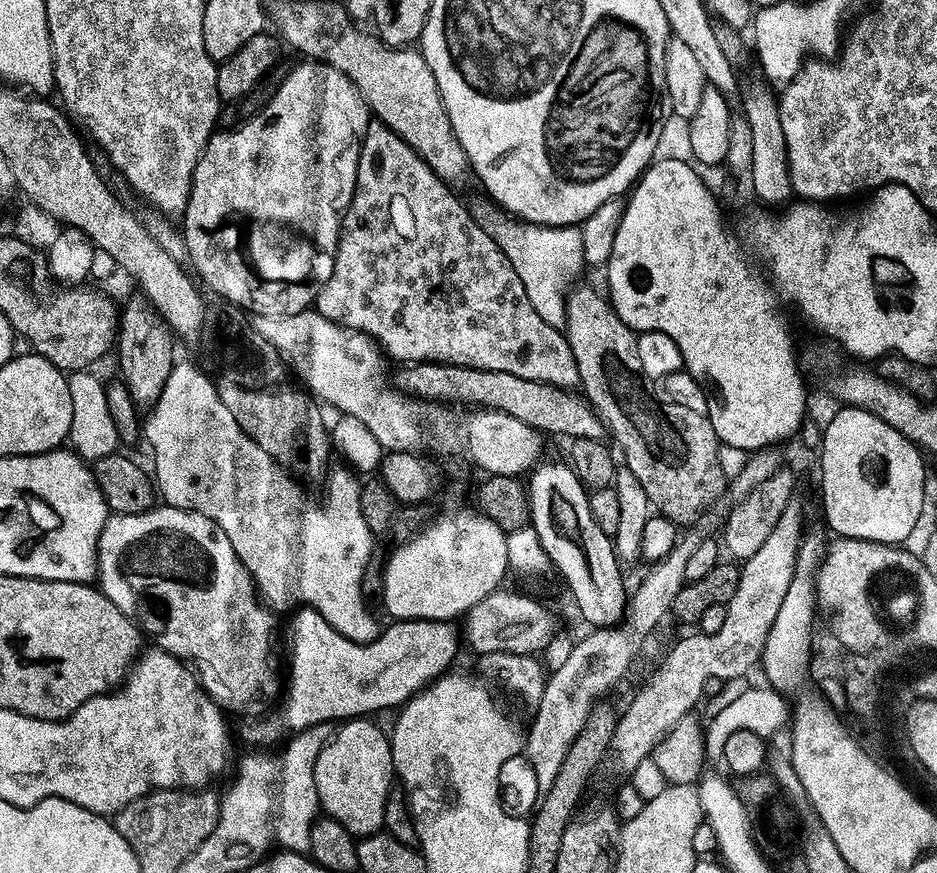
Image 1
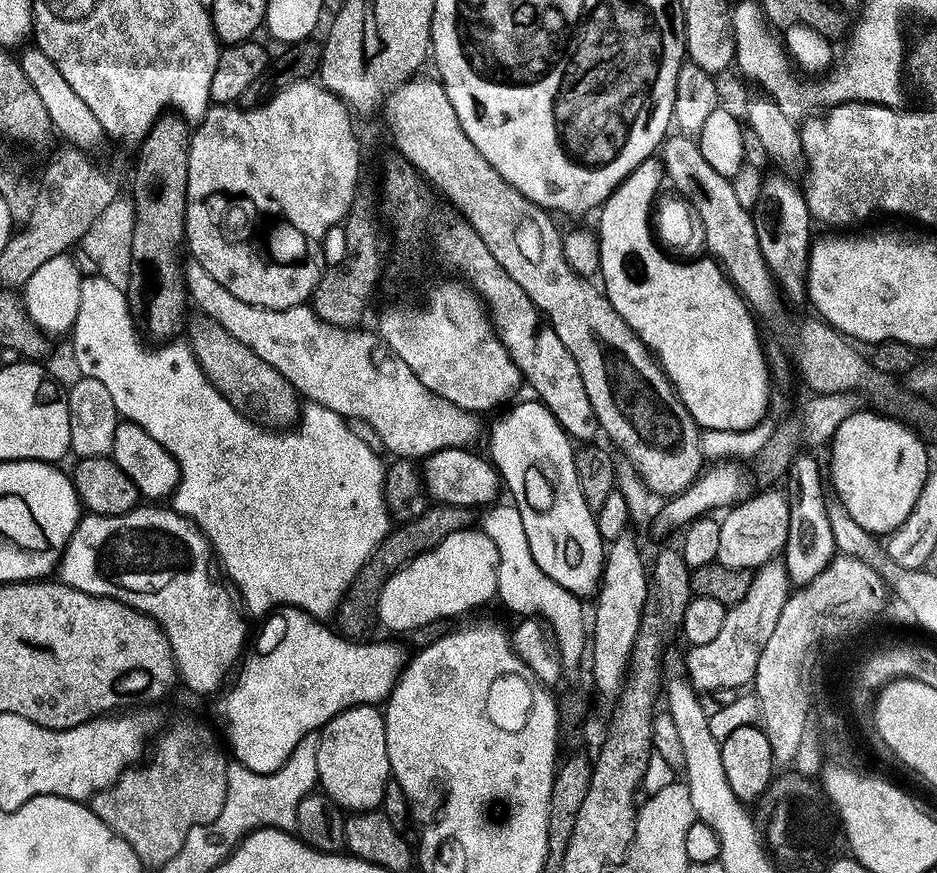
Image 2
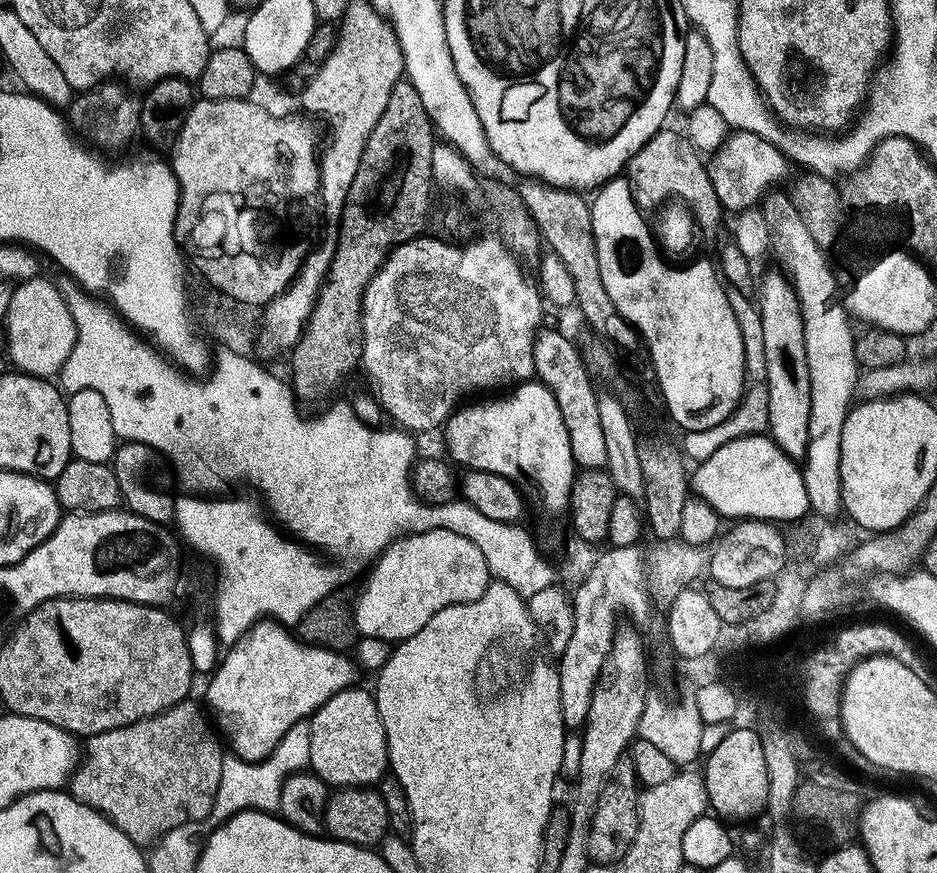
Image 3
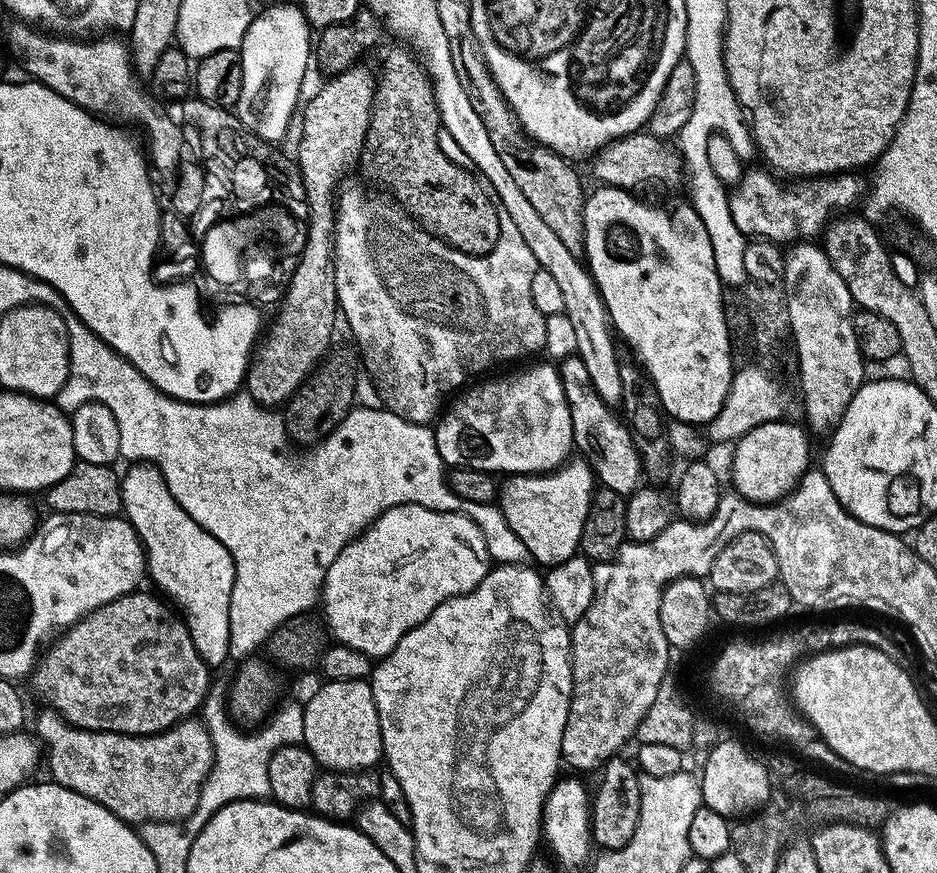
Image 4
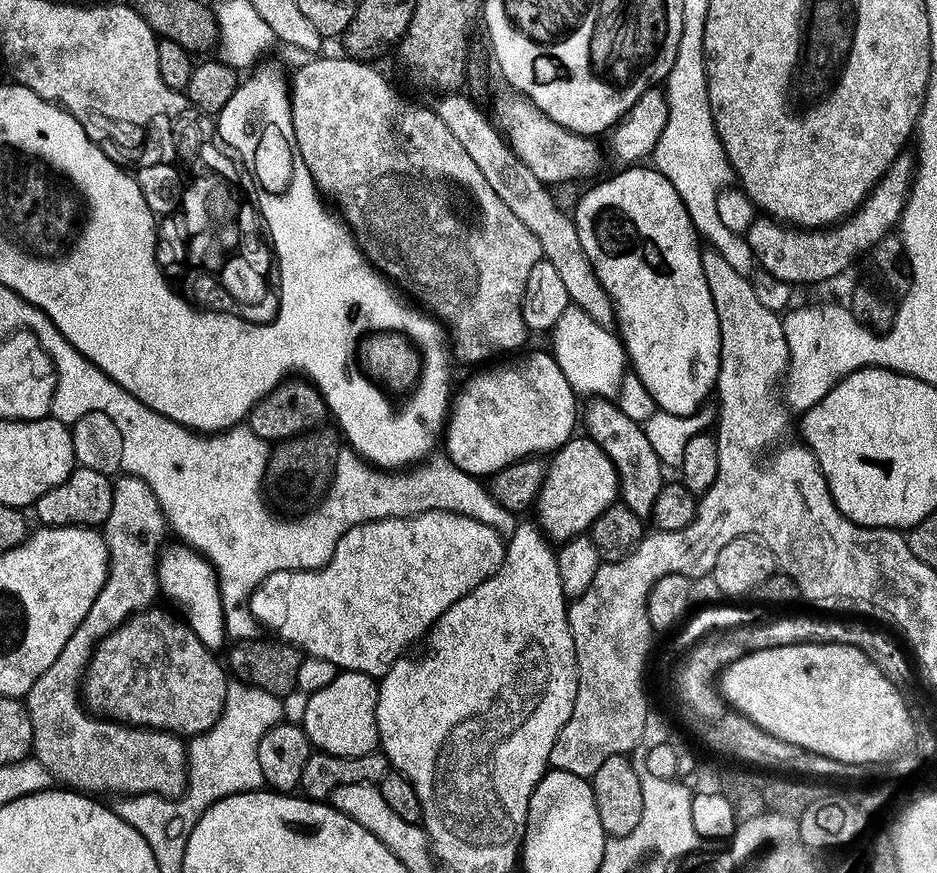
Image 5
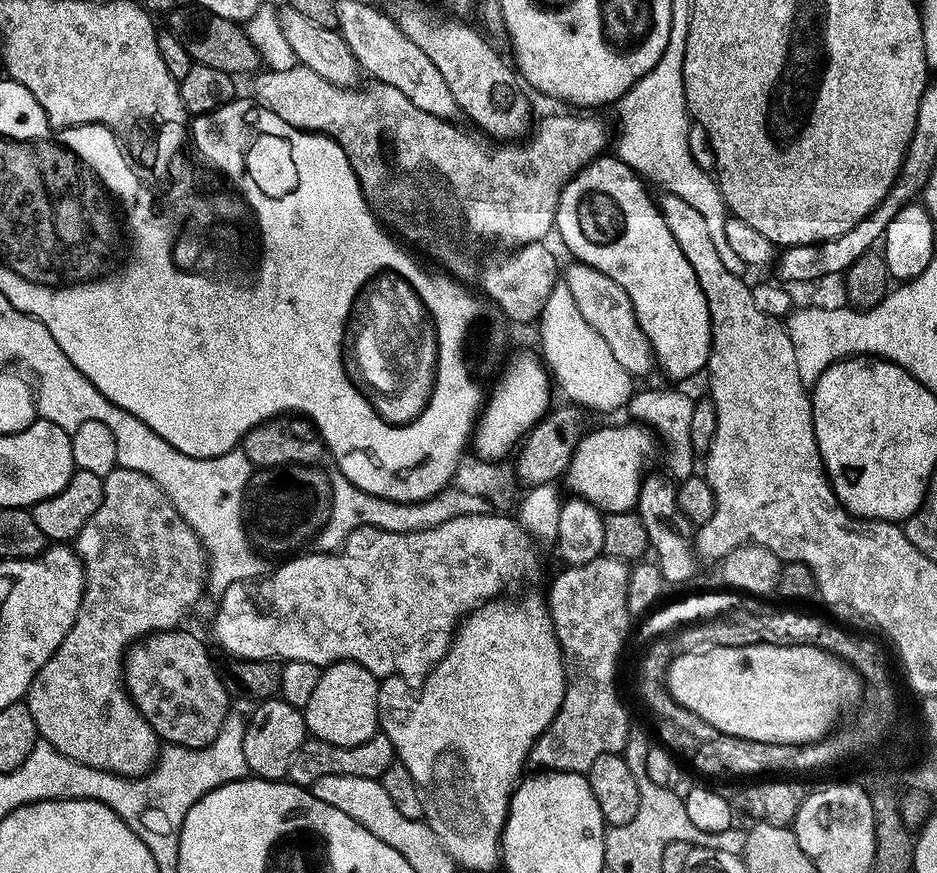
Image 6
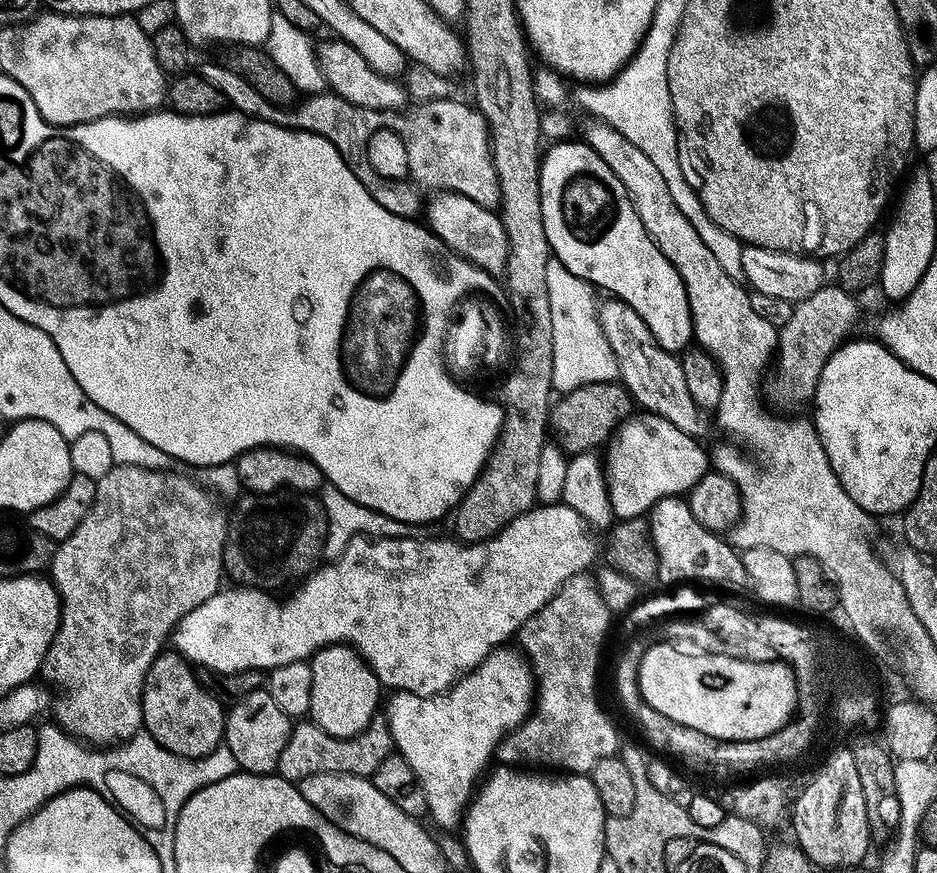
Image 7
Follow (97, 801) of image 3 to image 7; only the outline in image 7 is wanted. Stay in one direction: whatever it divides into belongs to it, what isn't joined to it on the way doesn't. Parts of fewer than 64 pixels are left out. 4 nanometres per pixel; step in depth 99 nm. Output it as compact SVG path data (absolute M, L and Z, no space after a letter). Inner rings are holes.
M115 465L110 473L106 474L96 483L94 506L89 514L83 518L82 523L70 534L69 538L59 541L55 545L56 553L51 553L52 573L50 579L56 585L56 592L60 595L60 625L56 636L48 646L44 655L42 676L53 689L61 688L61 692L54 696L54 712L56 708L55 723L63 728L69 736L89 746L115 746L127 741L133 736L141 735L144 727L144 711L140 705L140 695L144 693L144 675L152 665L153 653L143 652L134 641L128 640L131 636L144 636L147 632L160 632L164 627L175 625L194 606L202 606L206 598L215 592L221 591L222 577L224 576L224 544L228 535L228 516L218 506L219 501L199 481L163 469L150 469L146 467L130 467L128 465Z

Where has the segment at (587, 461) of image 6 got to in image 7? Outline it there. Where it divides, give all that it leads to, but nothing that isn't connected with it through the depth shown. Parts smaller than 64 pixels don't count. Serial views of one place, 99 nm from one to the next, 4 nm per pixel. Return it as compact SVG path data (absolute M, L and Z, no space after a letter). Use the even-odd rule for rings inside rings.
M641 411L633 414L616 429L606 445L608 457L603 457L604 476L607 480L609 501L612 504L613 517L621 521L643 517L651 513L652 508L667 496L683 497L702 478L710 468L710 456L699 439L674 426L674 422L666 422L666 418L656 416L652 412Z

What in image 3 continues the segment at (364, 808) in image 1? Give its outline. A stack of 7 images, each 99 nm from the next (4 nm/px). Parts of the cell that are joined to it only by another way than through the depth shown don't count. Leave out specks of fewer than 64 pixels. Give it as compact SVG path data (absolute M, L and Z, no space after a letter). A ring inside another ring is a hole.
M353 686L334 694L308 720L310 726L310 762L308 768L333 789L363 788L379 785L380 779L389 771L388 743L382 718L378 714L376 697L360 686Z

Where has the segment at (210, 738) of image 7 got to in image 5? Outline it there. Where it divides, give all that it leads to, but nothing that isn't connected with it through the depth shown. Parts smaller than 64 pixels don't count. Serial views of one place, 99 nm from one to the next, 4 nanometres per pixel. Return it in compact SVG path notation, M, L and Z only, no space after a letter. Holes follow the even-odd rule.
M159 606L145 608L143 612L133 612L123 624L119 624L113 632L106 634L97 642L88 666L84 669L82 699L89 712L101 718L114 720L118 724L126 724L138 728L151 728L158 732L172 732L175 736L181 738L199 736L202 732L209 732L214 726L214 722L218 722L226 702L226 690L230 683L230 676L226 671L225 665L221 661L221 665L216 661L216 656L217 653L213 649L204 646L198 640L198 636L194 634L194 630L179 615L171 616L170 613L163 612Z

